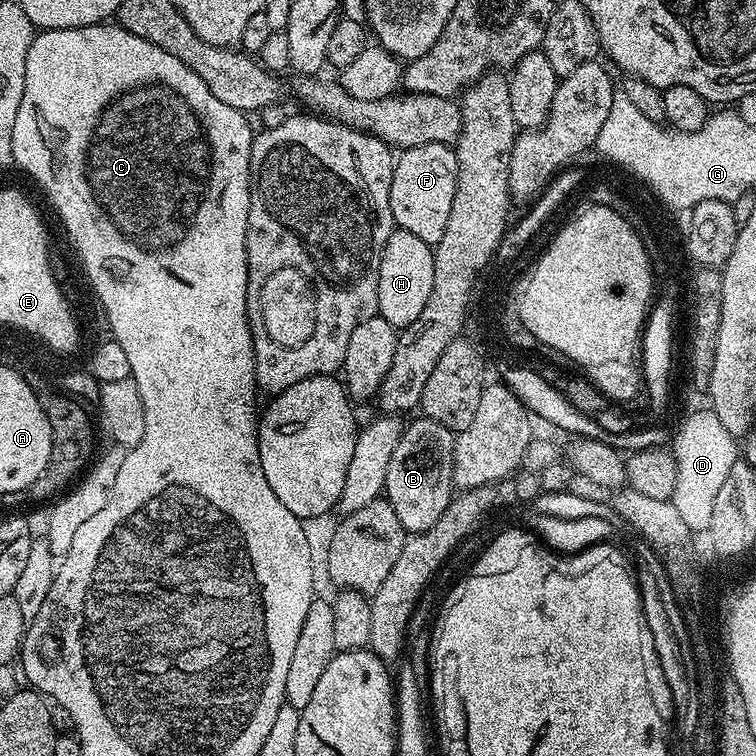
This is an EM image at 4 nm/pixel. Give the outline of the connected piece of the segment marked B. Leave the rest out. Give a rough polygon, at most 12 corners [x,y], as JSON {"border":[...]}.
{"border":[[405,427],[383,495],[405,533],[430,530],[454,495],[454,434]]}

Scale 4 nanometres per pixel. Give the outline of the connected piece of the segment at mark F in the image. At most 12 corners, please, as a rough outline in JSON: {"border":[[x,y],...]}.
{"border":[[449,145],[403,149],[390,182],[396,228],[442,242],[456,189]]}

